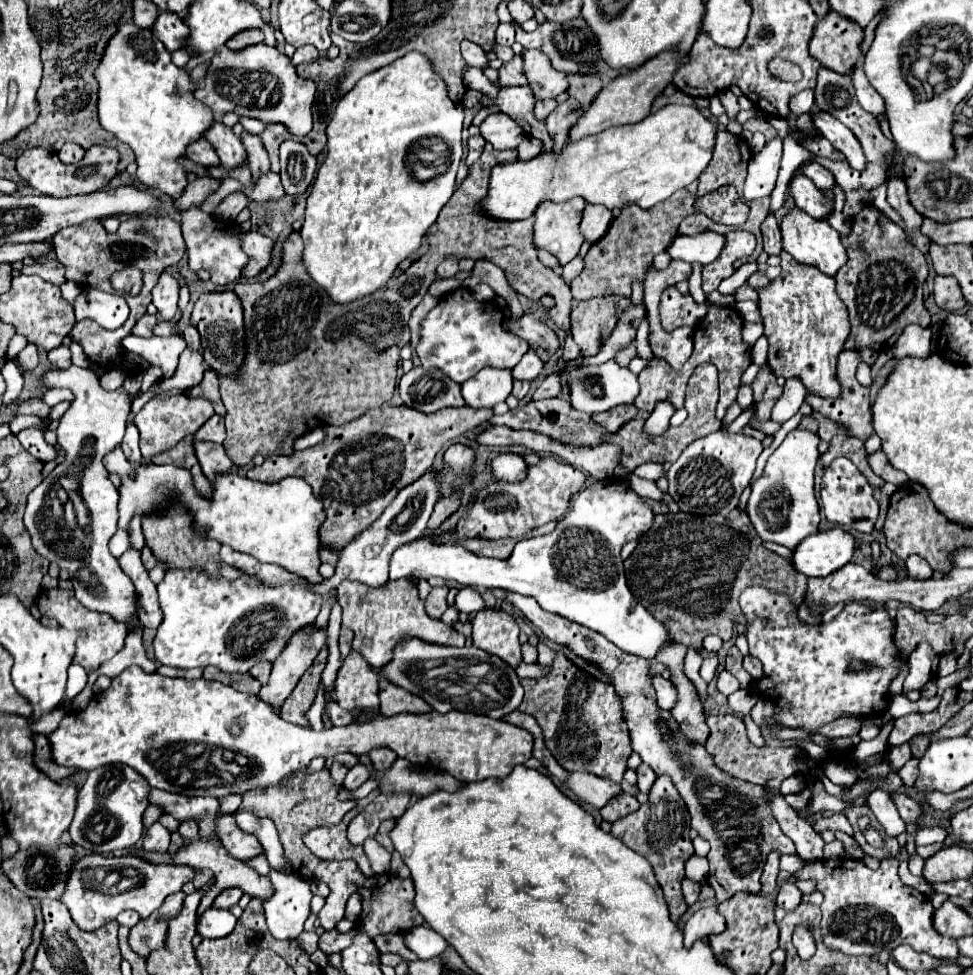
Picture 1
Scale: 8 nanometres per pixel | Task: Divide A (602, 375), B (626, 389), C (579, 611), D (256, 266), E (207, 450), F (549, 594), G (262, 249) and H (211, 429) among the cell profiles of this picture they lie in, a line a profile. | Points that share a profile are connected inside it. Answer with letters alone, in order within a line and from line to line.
A B
C F
D G
E
H

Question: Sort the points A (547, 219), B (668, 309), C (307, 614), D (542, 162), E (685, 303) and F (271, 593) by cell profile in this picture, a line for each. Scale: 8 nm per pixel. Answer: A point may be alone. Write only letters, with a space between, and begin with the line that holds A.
A
B E
C F
D

